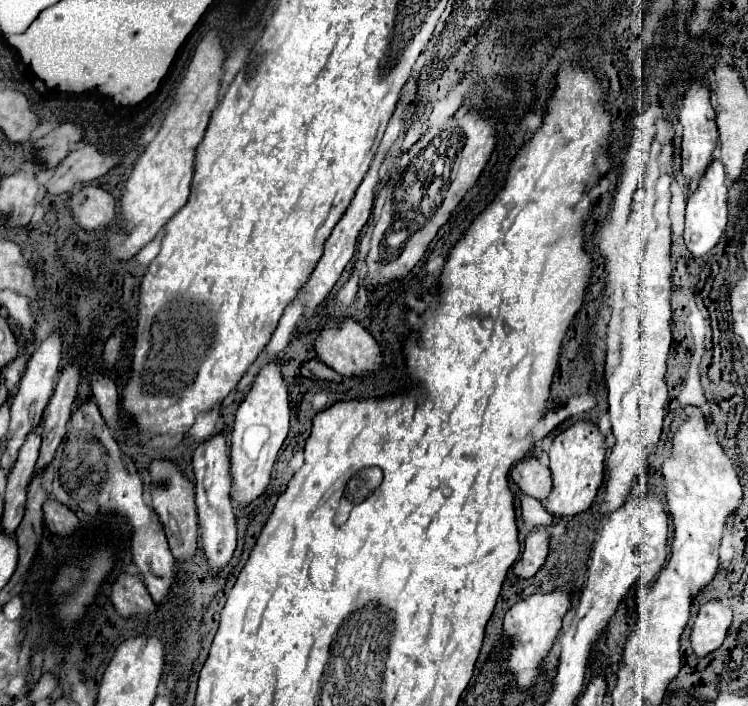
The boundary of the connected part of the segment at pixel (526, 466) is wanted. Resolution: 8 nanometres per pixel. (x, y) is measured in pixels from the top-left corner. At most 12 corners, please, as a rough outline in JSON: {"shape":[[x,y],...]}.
{"shape":[[536,458],[514,466],[512,480],[536,500],[552,492],[550,470]]}

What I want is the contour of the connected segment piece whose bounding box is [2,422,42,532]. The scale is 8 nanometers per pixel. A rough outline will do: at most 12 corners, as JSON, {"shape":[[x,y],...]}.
{"shape":[[42,422],[26,436],[8,476],[2,526],[18,528],[40,454]]}

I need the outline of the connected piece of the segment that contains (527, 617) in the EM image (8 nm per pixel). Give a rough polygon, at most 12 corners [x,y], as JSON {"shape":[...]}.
{"shape":[[566,590],[520,600],[504,618],[520,688],[540,676],[570,608]]}

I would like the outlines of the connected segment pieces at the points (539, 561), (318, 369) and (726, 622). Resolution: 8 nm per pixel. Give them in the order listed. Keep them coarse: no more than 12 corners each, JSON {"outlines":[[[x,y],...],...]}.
{"outlines":[[[548,532],[528,534],[514,566],[520,578],[534,576],[548,554]],[[316,358],[302,362],[302,376],[312,380],[342,380]],[[700,606],[690,640],[698,656],[722,646],[732,608]]]}

